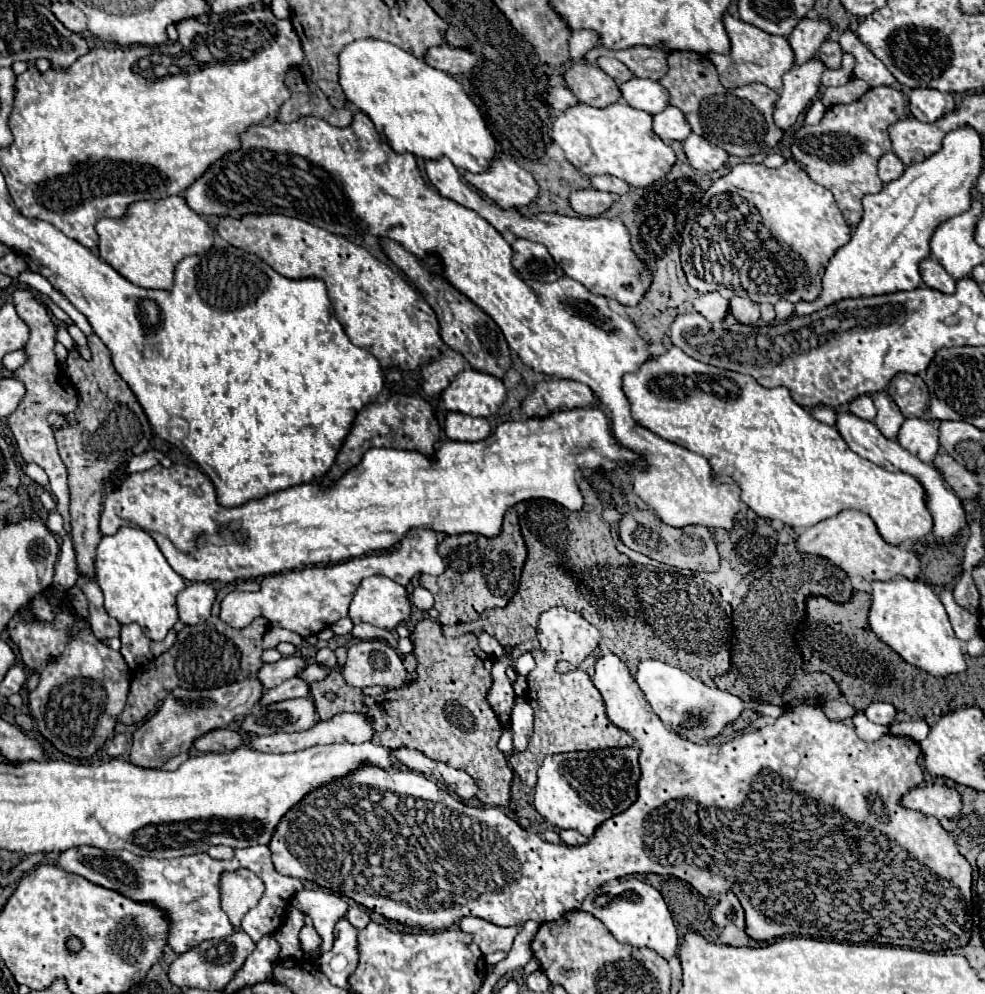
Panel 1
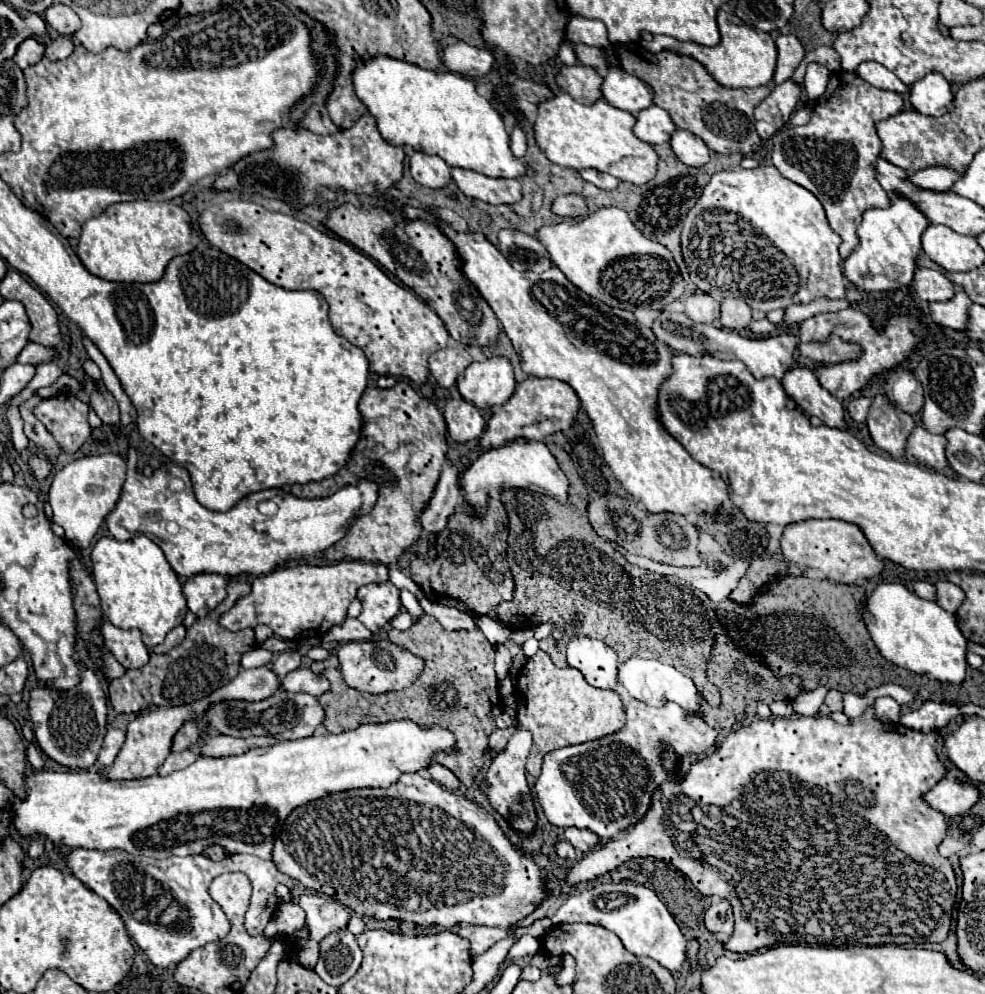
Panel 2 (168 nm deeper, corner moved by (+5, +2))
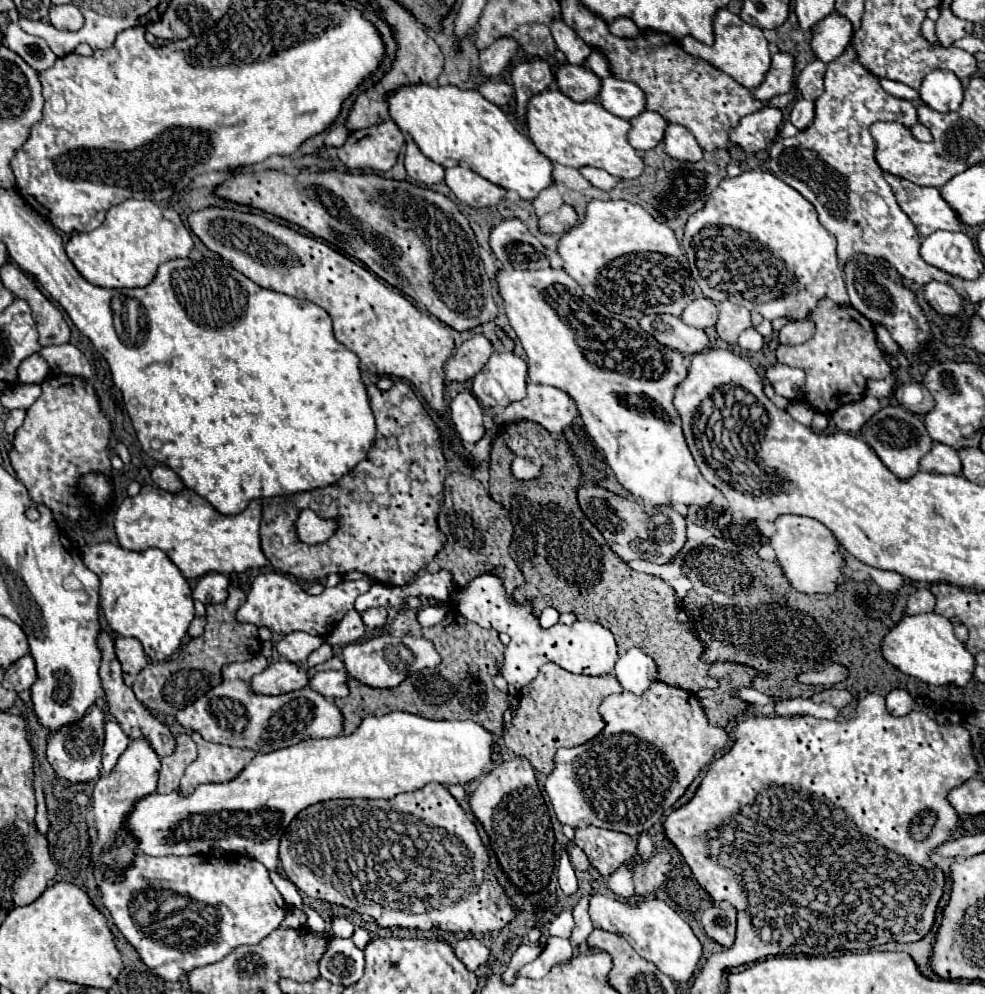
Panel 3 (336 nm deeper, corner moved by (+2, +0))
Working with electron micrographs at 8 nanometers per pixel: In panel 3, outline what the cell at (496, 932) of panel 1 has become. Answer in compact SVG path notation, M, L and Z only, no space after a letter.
M477 938L459 940L455 944L455 952L471 972L475 972L489 958L489 948L485 944L481 944Z

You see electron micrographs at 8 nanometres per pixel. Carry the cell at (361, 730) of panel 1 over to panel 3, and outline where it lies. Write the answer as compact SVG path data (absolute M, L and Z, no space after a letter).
M197 732L191 736L197 744L199 756L195 762L191 762L181 778L181 792L193 792L197 784L203 782L221 782L221 780L233 780L245 764L255 756L251 748L233 748L223 744L205 742Z

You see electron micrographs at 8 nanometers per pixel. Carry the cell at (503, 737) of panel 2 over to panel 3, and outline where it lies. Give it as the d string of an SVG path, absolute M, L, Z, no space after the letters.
M547 662L541 666L537 678L519 692L515 726L505 732L505 748L527 758L535 770L551 774L553 754L559 748L573 748L601 734L605 720L599 706L607 696L621 692L623 688L613 676L579 676Z

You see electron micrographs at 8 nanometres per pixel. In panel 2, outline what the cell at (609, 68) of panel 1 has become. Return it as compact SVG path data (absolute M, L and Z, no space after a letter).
M566 38L566 42L574 48L574 54L576 54L576 58L578 58L580 64L592 66L592 68L596 68L600 74L606 74L608 66L606 66L606 62L604 62L604 56L602 56L602 50L600 50L600 48L592 48L592 46L586 46L586 44L576 44L576 42L572 42L572 40L568 40L568 38Z

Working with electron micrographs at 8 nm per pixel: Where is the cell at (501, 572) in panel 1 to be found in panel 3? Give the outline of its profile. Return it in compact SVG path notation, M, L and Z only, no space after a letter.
M451 472L445 480L445 500L441 504L437 522L447 540L425 570L429 574L435 574L439 570L451 572L455 590L467 588L469 582L481 574L493 574L503 580L505 594L511 598L513 590L523 584L523 574L509 556L513 526L507 510L489 496L481 482L477 482L473 476L467 476L467 472Z

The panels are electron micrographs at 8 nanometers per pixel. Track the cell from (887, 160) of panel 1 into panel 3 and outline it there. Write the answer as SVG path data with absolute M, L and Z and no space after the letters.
M883 174L891 186L897 204L911 218L921 236L929 236L935 230L963 230L959 214L943 200L939 188L917 186L905 178Z

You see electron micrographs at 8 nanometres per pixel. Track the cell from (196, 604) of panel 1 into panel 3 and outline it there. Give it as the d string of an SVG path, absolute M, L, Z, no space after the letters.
M205 574L197 580L197 586L193 588L193 600L207 604L219 604L227 600L227 586L229 586L229 578L225 574Z

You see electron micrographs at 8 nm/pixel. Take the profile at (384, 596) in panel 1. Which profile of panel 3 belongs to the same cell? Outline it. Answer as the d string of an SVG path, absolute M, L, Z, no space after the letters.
M371 608L371 610L363 612L361 618L363 618L365 626L369 626L369 628L381 628L387 622L387 610L385 608Z

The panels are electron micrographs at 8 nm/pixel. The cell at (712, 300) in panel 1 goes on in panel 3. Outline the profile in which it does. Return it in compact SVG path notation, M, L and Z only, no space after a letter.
M699 298L687 304L687 308L683 310L681 318L685 320L685 324L695 326L695 328L707 328L707 326L715 326L717 322L717 306L713 300L709 298Z

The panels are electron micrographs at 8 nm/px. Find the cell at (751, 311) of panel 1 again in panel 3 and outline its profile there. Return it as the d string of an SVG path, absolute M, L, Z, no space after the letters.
M719 302L719 320L715 328L721 340L735 344L739 334L751 328L751 314L743 306L737 306L731 302Z

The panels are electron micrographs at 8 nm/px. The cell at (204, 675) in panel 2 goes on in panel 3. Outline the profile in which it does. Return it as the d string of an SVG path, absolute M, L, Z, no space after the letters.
M231 586L229 598L221 604L207 606L207 624L205 632L199 638L193 638L187 646L179 650L169 660L149 662L139 674L125 674L125 684L135 692L137 700L151 712L159 712L163 716L177 714L185 706L193 704L201 696L205 696L211 688L223 682L223 668L231 662L245 662L257 654L257 626L239 624L235 620L237 610L247 600L247 594L241 588Z

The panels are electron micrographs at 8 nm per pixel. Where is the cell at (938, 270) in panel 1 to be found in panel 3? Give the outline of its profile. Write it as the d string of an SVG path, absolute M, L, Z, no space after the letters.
M937 280L923 286L923 298L937 314L959 314L963 306L963 298L949 284Z

